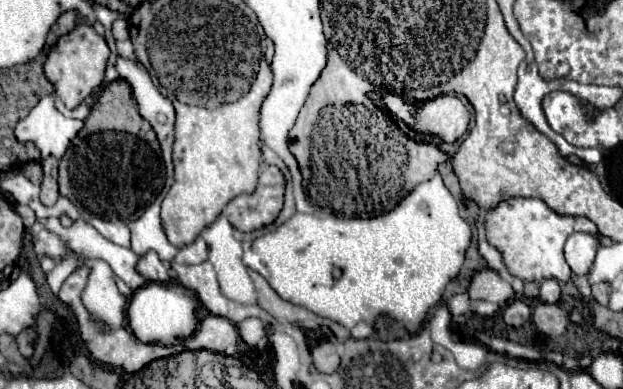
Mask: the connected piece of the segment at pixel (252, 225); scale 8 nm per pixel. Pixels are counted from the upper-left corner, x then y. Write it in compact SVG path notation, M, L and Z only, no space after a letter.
M263 166L259 174L259 186L253 194L241 194L235 196L223 210L227 220L241 232L253 232L257 228L269 226L281 212L283 208L283 196L285 196L285 176L277 166Z

